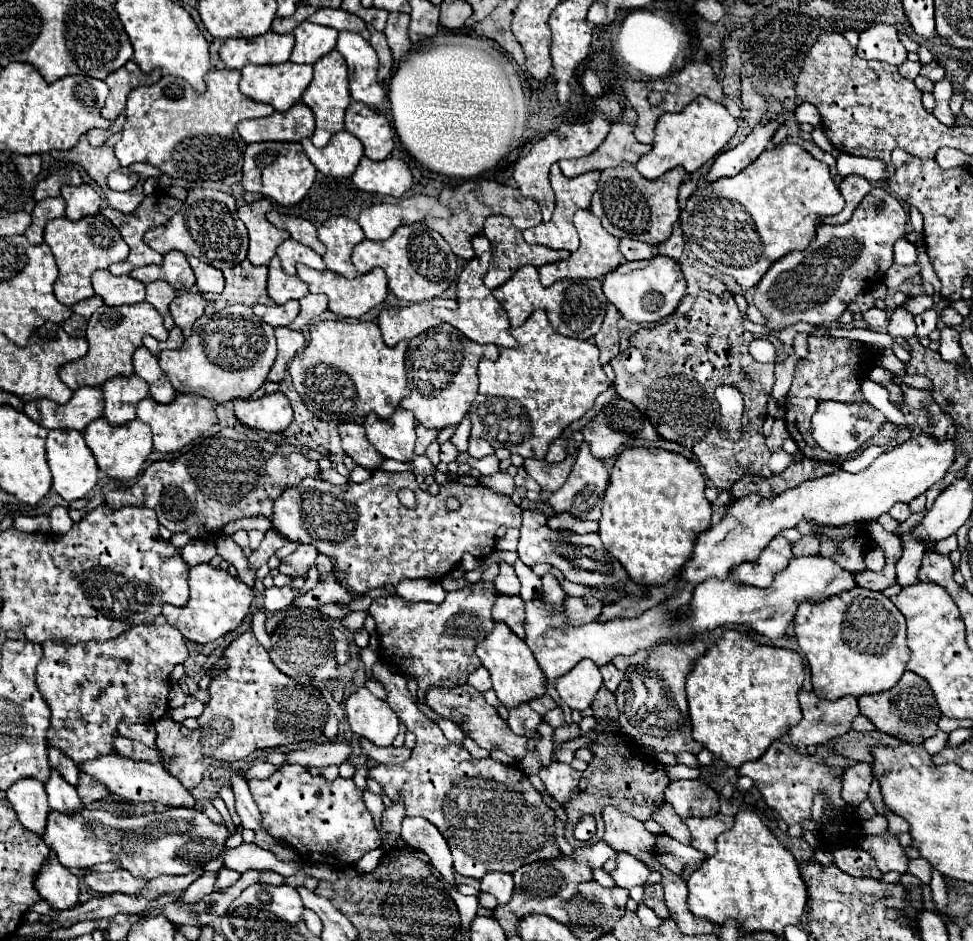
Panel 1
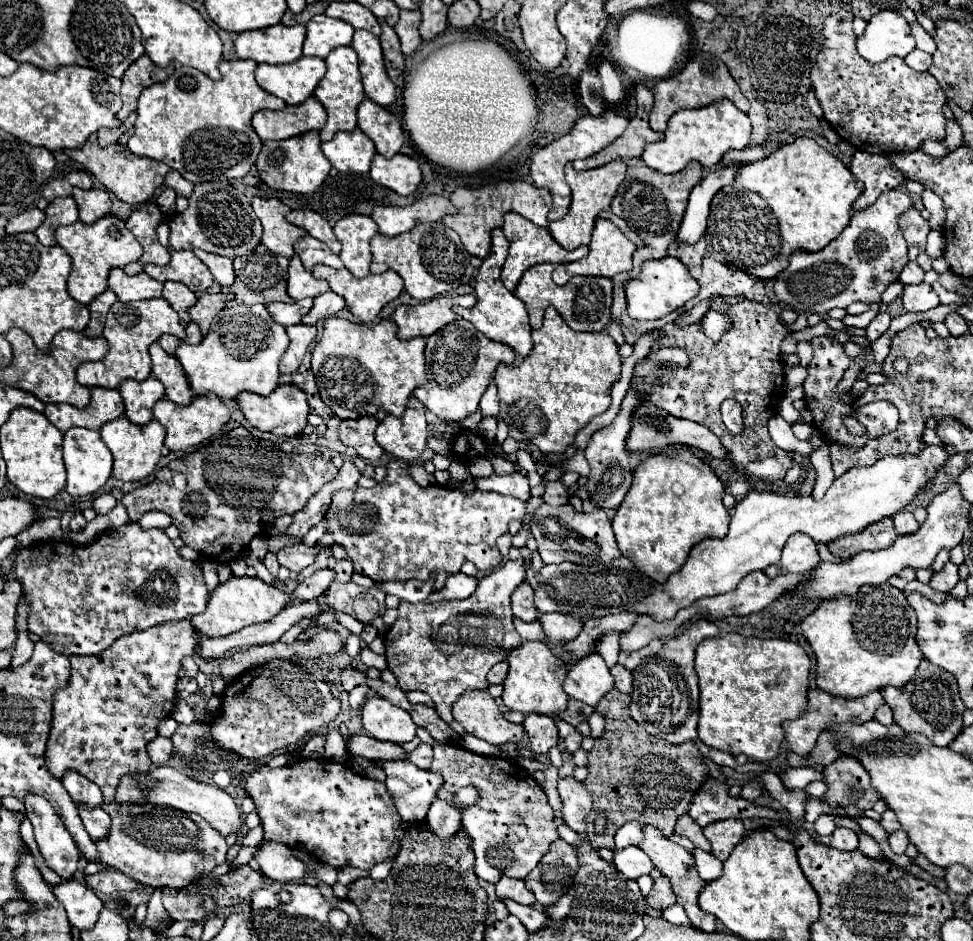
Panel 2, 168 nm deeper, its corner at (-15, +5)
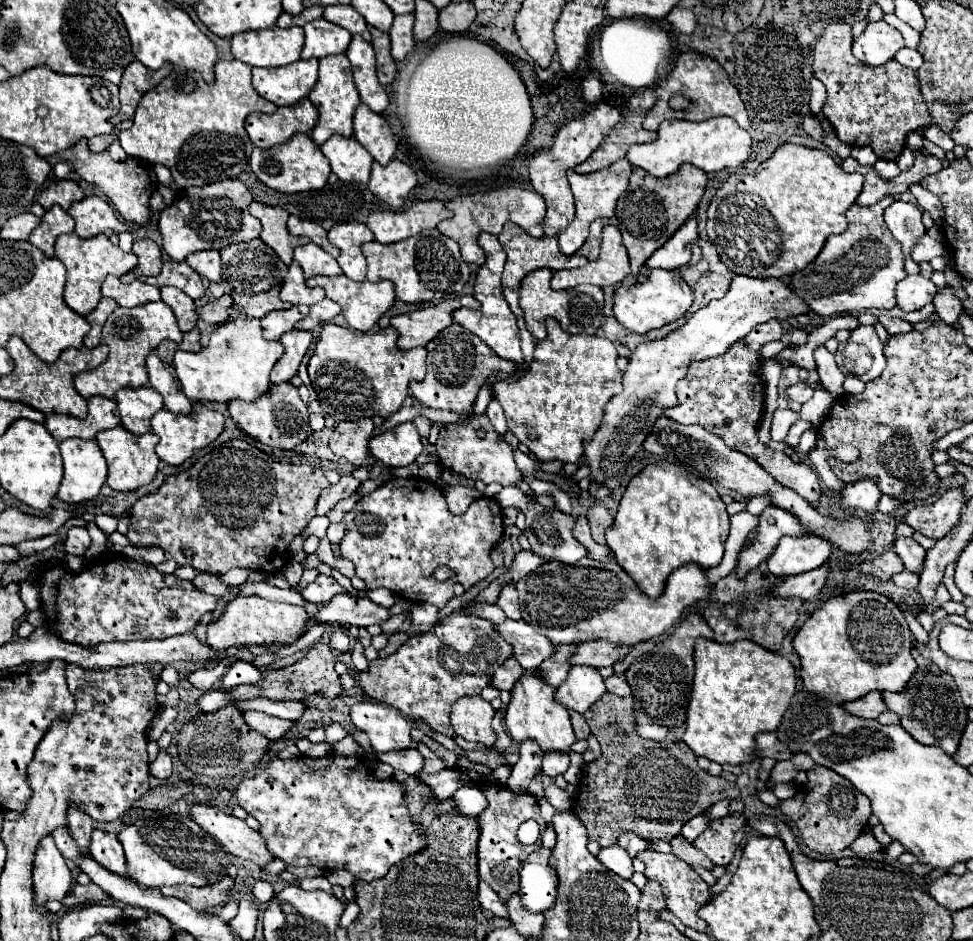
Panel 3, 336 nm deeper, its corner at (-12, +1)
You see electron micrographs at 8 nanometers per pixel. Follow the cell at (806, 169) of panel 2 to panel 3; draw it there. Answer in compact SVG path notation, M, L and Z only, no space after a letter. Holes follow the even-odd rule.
M782 144L776 152L758 166L754 174L730 176L708 206L708 238L716 244L720 260L736 274L754 278L782 278L804 270L822 250L830 234L846 230L846 210L856 202L862 190L862 174L846 174L824 150L814 150L798 144Z

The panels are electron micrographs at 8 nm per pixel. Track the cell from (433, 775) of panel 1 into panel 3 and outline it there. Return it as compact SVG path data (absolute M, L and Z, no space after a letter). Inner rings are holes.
M486 786L484 792L488 798L488 808L478 816L478 824L480 824L478 874L480 874L480 880L488 882L494 888L494 892L500 896L500 900L506 904L508 896L518 892L520 866L536 848L540 848L540 842L536 842L534 846L520 844L516 838L516 830L526 820L536 820L540 826L544 826L544 820L540 816L538 800L530 794L520 794L514 798L512 792L508 792L508 788L504 786Z

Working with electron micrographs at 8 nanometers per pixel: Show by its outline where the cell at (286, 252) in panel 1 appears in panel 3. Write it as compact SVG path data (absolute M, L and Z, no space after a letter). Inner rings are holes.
M306 244L306 246L298 246L294 250L294 260L302 266L304 270L304 276L310 278L310 276L338 276L342 274L338 262L328 254L324 252L318 244Z

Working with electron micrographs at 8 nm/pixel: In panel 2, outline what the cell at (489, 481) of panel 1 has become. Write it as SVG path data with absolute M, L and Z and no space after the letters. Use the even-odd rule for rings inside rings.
M521 472L491 474L489 478L471 478L471 482L479 490L497 490L501 494L511 494L511 496L521 498L521 500L529 500L531 498L527 476L523 476Z

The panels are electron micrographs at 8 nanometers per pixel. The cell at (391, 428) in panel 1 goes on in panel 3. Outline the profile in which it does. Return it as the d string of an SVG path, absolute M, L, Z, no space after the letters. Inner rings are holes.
M412 422L398 424L396 428L374 436L368 444L370 454L378 458L382 464L392 468L408 466L422 452L422 440Z

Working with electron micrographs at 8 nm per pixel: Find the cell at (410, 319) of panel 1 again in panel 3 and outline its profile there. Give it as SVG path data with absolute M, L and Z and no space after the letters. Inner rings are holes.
M442 304L392 318L392 326L400 332L398 338L400 350L426 346L440 330L444 330L450 324L452 324L452 312L448 310L448 306Z

